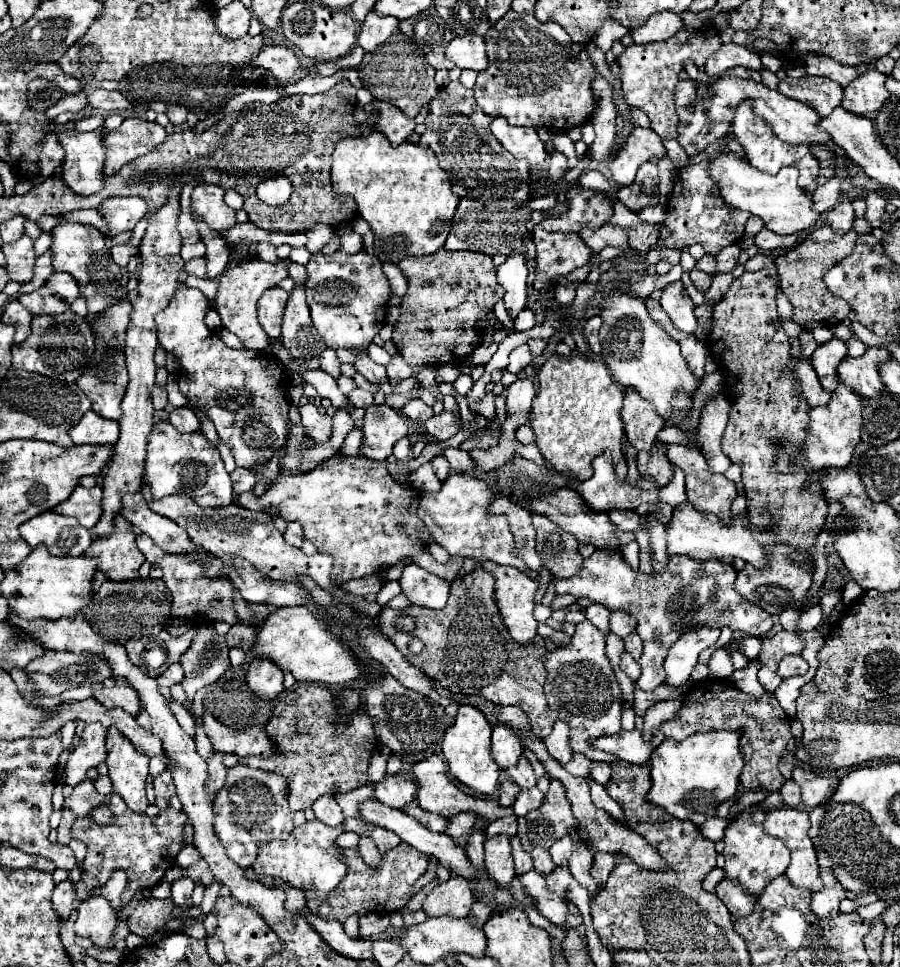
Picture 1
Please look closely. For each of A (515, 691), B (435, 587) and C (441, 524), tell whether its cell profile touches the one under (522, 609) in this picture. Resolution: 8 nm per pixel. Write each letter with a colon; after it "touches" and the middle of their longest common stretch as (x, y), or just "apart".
A: touches (501, 612)
B: apart
C: touches (515, 567)

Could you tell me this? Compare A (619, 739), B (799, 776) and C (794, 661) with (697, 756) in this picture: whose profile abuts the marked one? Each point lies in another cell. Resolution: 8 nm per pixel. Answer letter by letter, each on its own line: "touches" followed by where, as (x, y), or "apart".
A: touches (652, 753)
B: apart
C: apart

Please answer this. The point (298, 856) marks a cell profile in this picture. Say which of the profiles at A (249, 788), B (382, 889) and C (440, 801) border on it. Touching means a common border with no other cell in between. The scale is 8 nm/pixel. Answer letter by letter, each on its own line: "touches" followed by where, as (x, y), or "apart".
A: touches (270, 841)
B: touches (336, 885)
C: apart

